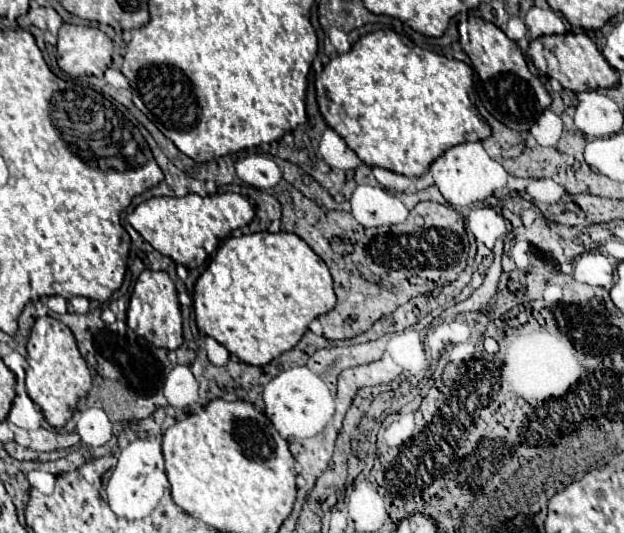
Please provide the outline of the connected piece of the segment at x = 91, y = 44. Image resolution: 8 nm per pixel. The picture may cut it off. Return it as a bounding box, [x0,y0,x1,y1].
[57,24,113,76]

